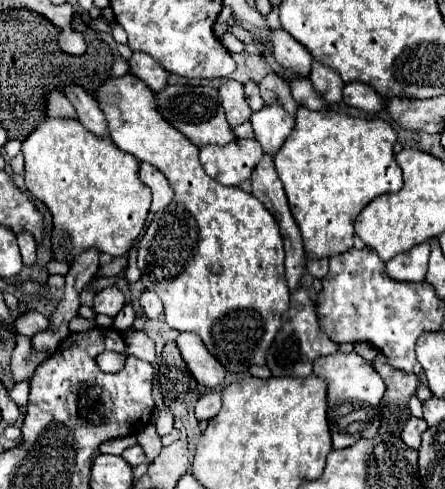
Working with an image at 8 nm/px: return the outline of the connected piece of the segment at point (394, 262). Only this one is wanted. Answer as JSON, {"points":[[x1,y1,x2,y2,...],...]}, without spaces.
{"points":[[429,242,417,244,415,248,391,258,387,266,387,274,399,282,423,282,429,260]]}

